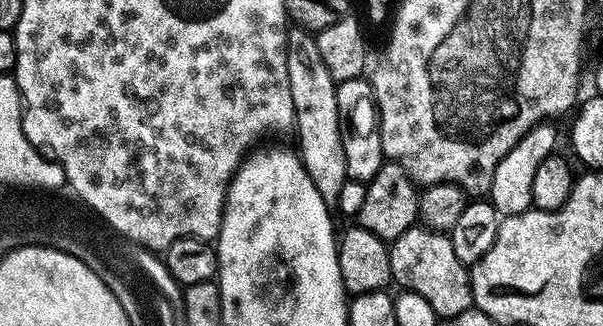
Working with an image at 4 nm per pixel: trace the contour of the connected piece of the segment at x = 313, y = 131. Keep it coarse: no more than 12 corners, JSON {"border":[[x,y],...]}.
{"border":[[287,33],[299,156],[323,203],[349,180],[338,82],[316,36]]}

